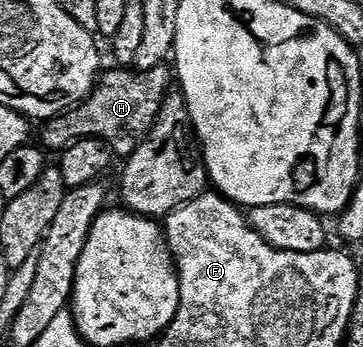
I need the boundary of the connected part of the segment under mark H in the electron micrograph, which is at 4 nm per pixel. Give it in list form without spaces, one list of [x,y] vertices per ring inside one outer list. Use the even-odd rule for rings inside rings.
[[[168,65],[156,66],[153,70],[144,72],[133,68],[116,69],[106,69],[98,77],[97,87],[86,102],[80,102],[73,109],[44,123],[45,131],[42,132],[40,141],[46,151],[66,150],[80,138],[101,138],[117,156],[128,156],[137,151],[139,144],[155,124],[163,100],[171,93],[171,70]]]

